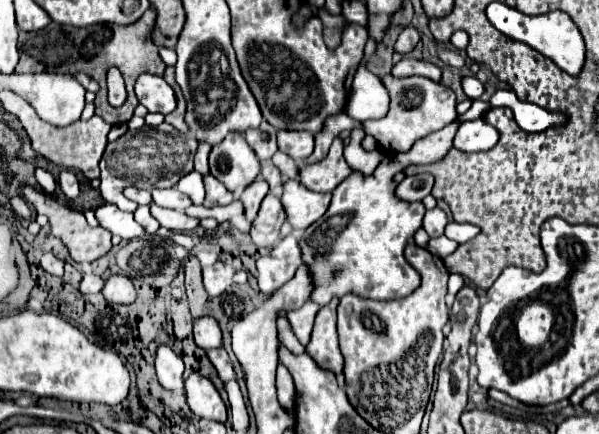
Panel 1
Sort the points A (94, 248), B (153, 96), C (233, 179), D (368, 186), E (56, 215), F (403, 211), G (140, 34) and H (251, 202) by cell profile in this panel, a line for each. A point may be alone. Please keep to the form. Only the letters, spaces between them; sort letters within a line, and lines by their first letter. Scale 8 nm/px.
A E
B
C
D F
G
H

